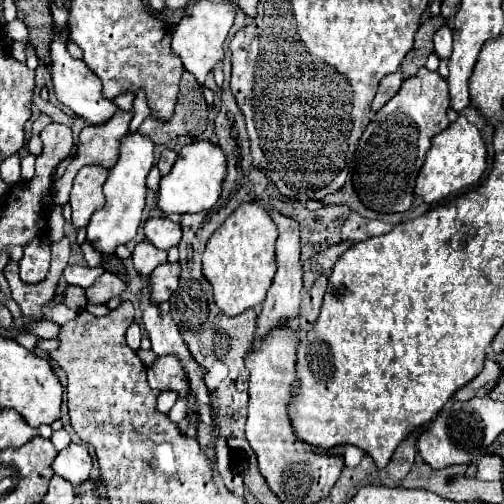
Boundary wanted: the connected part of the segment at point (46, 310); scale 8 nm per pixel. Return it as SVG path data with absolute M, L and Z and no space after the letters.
M48 302L44 308L42 308L42 318L44 320L50 320L50 322L56 322L56 324L66 324L70 322L72 318L76 318L76 312L66 308L64 304L54 304L54 302Z

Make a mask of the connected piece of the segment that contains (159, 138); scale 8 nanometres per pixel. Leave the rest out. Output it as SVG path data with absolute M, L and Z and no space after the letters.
M184 72L178 88L180 92L178 92L172 118L168 122L160 122L158 118L150 116L138 128L140 132L152 136L156 144L166 146L172 138L178 138L178 136L194 138L206 130L208 106L204 100L202 84L198 84L198 80L190 72Z

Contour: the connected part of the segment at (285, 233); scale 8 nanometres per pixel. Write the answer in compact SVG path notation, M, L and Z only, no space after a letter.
M266 206L274 224L278 226L278 240L276 240L276 276L272 280L272 286L266 294L266 300L262 304L262 312L258 316L258 338L266 336L270 328L274 328L282 320L292 320L298 316L300 310L300 290L302 290L302 264L300 264L300 234L298 234L298 222L282 216L272 206Z

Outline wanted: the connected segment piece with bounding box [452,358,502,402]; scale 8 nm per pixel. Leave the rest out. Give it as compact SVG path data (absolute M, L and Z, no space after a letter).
M486 358L486 362L484 362L484 370L482 370L472 382L468 382L466 386L462 386L462 388L454 394L452 400L462 402L462 400L470 400L470 398L488 396L490 390L498 384L500 376L502 376L502 366L500 366L496 360Z

